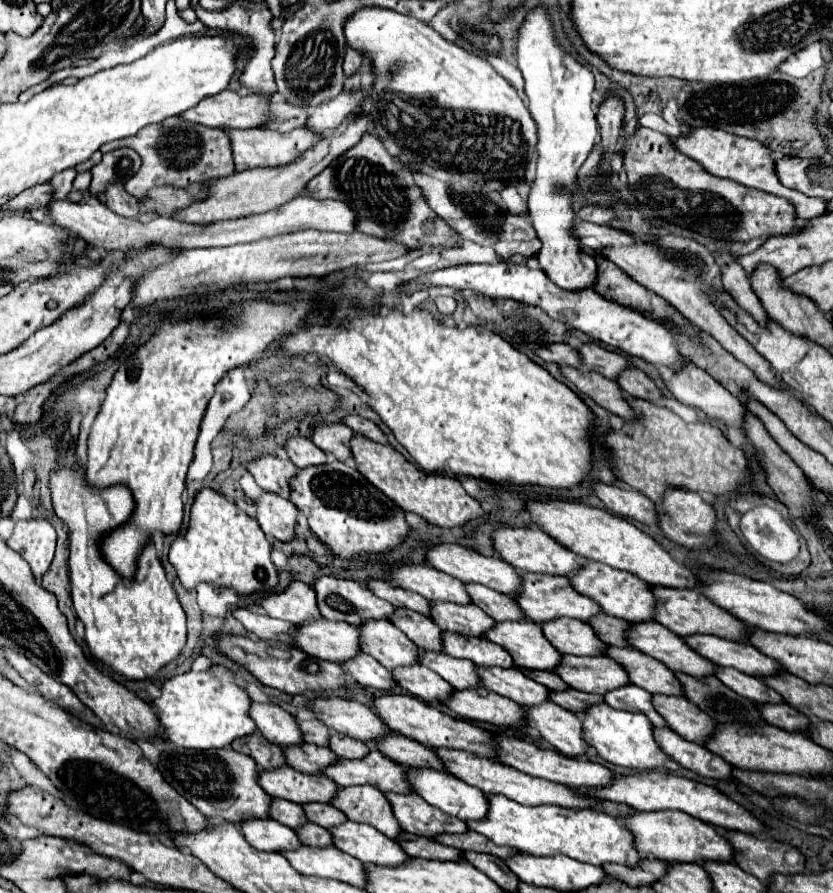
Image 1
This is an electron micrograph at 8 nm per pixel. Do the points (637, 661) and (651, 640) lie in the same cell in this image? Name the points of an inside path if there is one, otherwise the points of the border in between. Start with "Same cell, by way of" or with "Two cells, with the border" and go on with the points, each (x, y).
Two cells, with the border (630, 647), (636, 647), (640, 652), (644, 652), (644, 654), (648, 654), (648, 656), (663, 662), (675, 673)

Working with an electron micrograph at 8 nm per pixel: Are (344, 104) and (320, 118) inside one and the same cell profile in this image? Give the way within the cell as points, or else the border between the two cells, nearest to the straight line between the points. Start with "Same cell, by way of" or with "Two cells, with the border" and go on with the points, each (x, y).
Same cell, by way of (332, 111)

